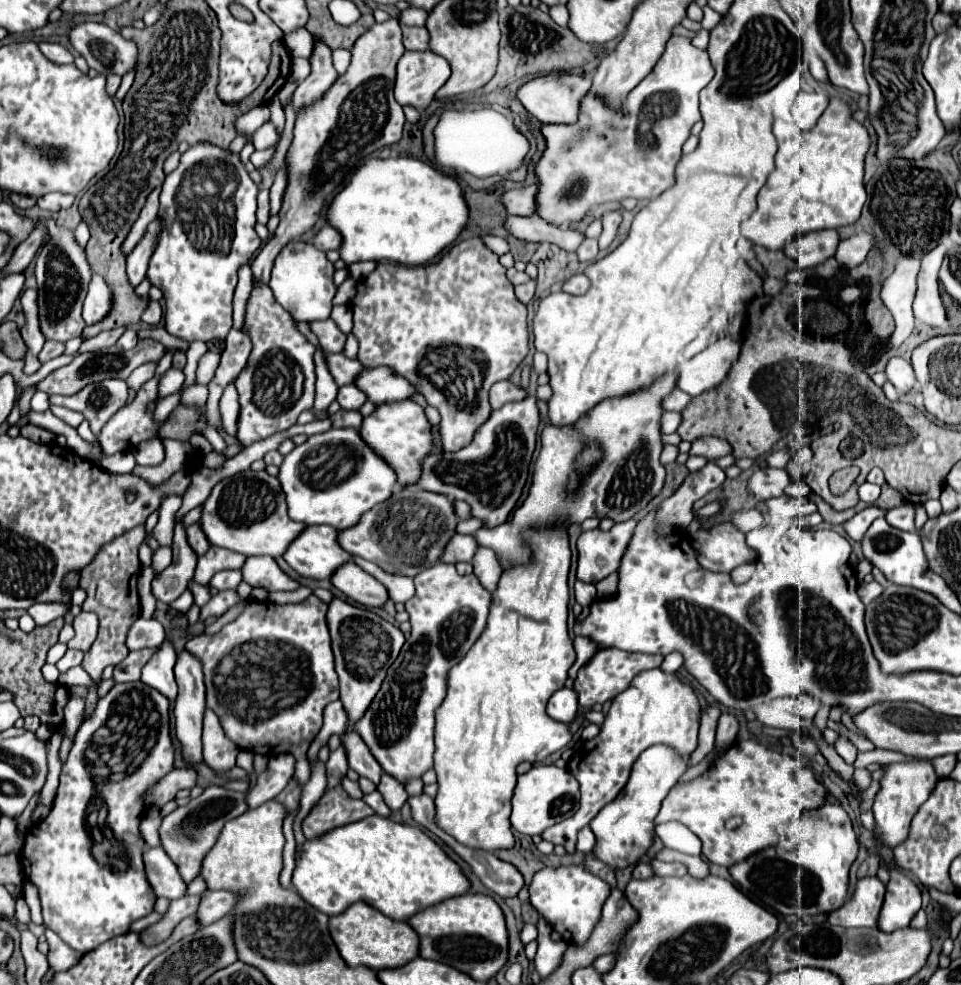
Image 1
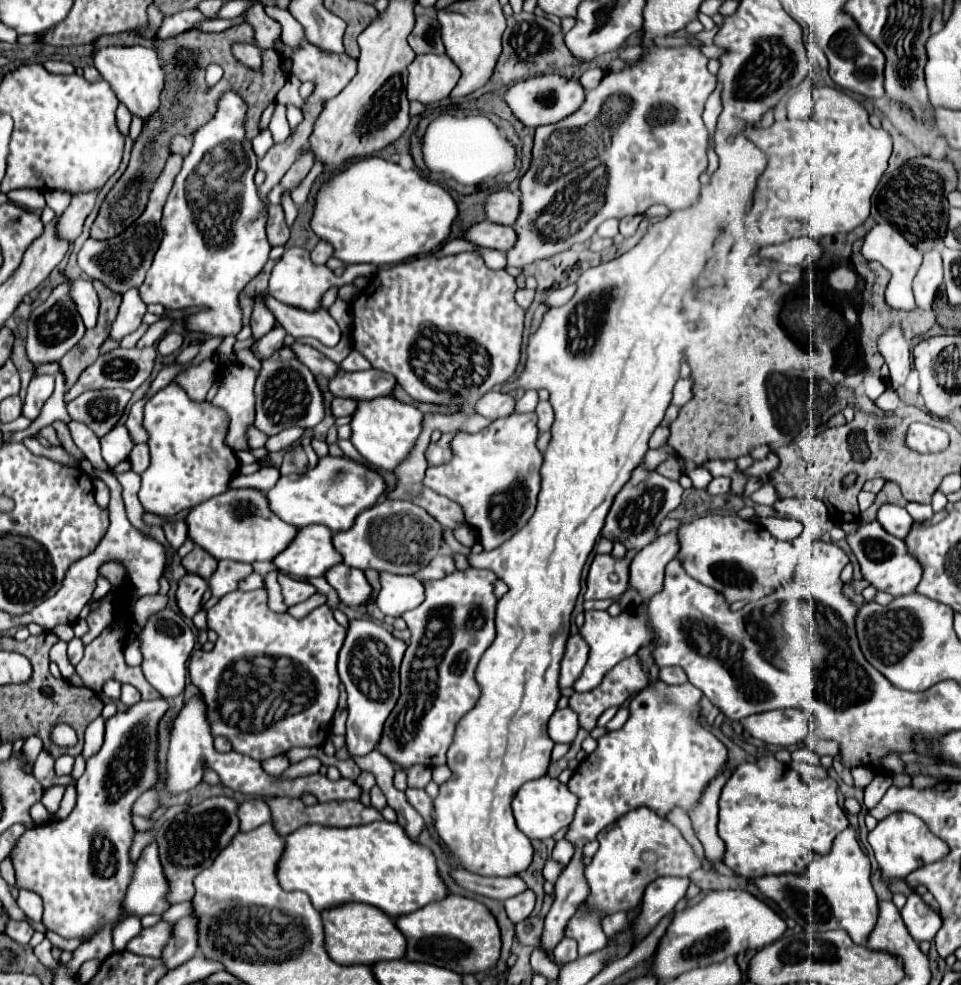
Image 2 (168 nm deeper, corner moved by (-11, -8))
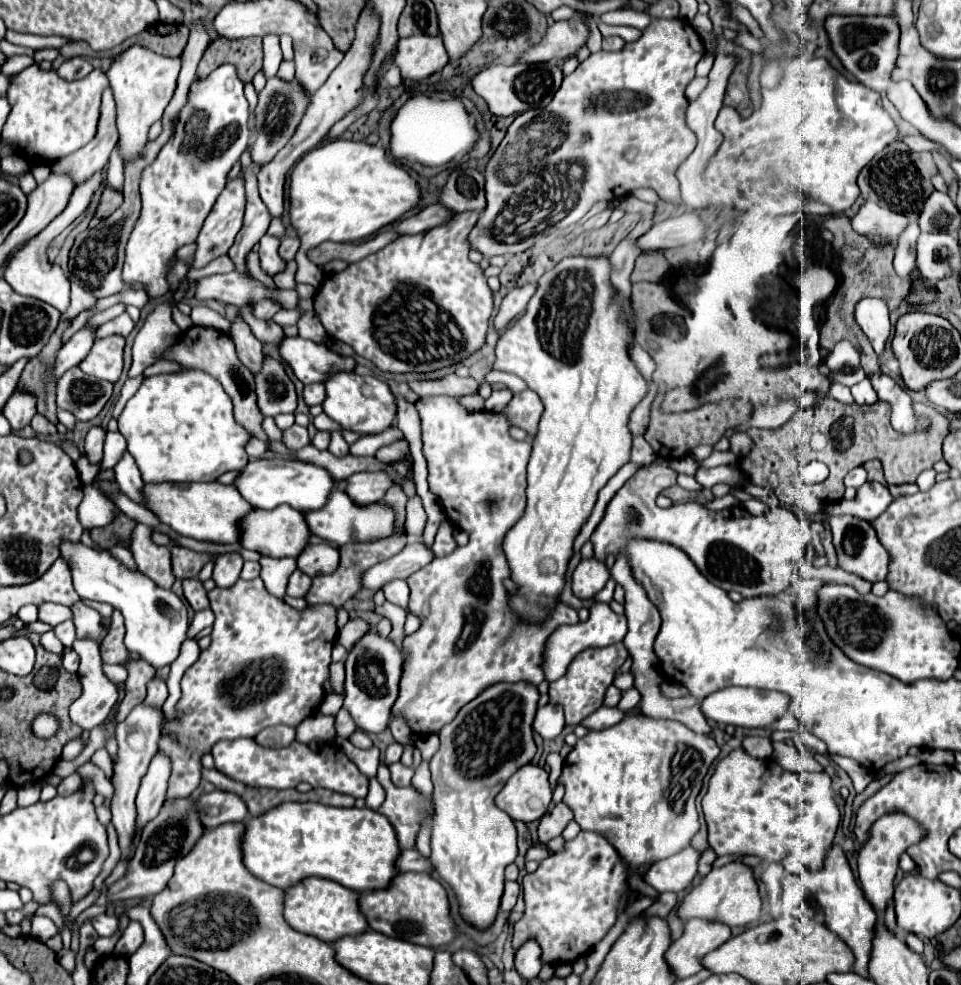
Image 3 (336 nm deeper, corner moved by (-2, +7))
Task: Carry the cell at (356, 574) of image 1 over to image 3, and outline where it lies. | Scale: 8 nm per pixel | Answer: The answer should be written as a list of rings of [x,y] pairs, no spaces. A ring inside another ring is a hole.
[[[309,544],[303,548],[303,552],[297,556],[297,568],[315,578],[319,574],[329,574],[333,568],[337,568],[339,552],[329,544]]]

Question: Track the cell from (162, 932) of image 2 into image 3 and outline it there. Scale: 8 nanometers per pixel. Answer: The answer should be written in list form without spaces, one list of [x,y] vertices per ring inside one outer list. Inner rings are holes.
[[[99,914],[95,918],[89,918],[89,922],[93,924],[93,928],[99,936],[111,936],[117,930],[117,918],[109,916],[109,914]]]

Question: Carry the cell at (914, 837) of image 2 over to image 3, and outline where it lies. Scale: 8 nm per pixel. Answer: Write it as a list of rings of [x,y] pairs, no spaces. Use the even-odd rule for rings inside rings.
[[[899,812],[893,816],[885,816],[873,824],[873,836],[865,846],[859,850],[857,870],[859,870],[859,884],[863,890],[865,900],[875,908],[875,912],[885,912],[891,898],[893,898],[893,880],[897,874],[899,856],[905,852],[909,844],[915,844],[921,838],[921,828],[909,820],[909,816],[901,816]]]

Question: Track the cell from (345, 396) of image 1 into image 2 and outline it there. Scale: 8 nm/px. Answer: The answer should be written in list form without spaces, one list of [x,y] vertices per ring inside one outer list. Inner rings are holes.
[[[336,397],[336,399],[332,401],[332,413],[334,413],[336,417],[344,417],[344,415],[354,415],[356,407],[358,407],[358,401],[354,401],[354,399],[344,399],[344,397]]]

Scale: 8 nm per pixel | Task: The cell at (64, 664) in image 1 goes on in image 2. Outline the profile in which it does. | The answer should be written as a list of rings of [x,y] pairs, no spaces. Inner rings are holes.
[[[74,637],[74,639],[68,643],[68,659],[70,659],[70,663],[76,667],[76,665],[82,661],[82,657],[84,657],[84,645],[82,645],[82,641],[80,641],[78,637]]]

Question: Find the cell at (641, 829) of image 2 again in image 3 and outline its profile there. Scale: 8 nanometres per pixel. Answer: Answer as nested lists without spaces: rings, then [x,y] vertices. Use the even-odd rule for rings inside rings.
[[[581,830],[573,840],[567,840],[561,852],[549,854],[545,860],[539,862],[539,868],[523,878],[523,898],[525,898],[525,912],[513,924],[513,950],[523,946],[527,940],[535,940],[541,948],[541,960],[549,964],[571,964],[579,956],[591,952],[591,948],[611,930],[619,914],[619,902],[629,892],[627,884],[627,868],[617,856],[617,850],[597,832]]]

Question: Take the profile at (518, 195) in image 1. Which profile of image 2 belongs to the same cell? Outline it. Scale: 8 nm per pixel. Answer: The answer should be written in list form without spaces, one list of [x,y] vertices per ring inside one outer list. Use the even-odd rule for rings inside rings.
[[[508,189],[496,191],[486,201],[486,219],[500,225],[514,225],[522,213],[522,201],[518,193]]]

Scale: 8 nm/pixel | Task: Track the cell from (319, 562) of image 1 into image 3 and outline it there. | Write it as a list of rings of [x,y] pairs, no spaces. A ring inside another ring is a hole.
[[[279,506],[269,512],[253,510],[247,516],[241,518],[241,538],[239,544],[247,550],[255,550],[263,556],[271,558],[283,558],[283,556],[299,556],[299,552],[307,546],[307,538],[311,536],[309,528],[305,528],[305,518],[303,512],[287,506]]]

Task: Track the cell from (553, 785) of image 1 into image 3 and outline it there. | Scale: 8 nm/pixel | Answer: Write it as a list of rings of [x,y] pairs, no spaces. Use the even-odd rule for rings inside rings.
[[[525,764],[495,796],[495,804],[513,820],[533,822],[547,812],[551,796],[553,790],[549,786],[547,772],[535,764]]]

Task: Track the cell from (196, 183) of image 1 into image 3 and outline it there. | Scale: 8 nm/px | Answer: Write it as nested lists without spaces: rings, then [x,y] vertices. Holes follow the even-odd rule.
[[[233,64],[215,68],[207,78],[193,80],[185,106],[173,120],[173,132],[153,164],[141,172],[141,212],[125,244],[123,280],[144,285],[150,298],[169,292],[167,272],[175,250],[191,244],[227,184],[227,172],[249,144],[249,104]]]

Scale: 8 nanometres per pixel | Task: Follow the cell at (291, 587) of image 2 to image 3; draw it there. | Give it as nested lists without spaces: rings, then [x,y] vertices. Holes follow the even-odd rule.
[[[295,570],[289,578],[289,584],[287,584],[287,596],[293,596],[293,598],[305,598],[307,592],[311,588],[311,578],[305,576],[303,572]]]

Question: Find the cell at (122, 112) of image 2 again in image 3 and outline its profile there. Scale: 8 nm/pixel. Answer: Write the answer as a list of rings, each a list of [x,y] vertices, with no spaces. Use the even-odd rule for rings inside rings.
[[[111,88],[103,92],[103,104],[101,104],[101,118],[97,124],[95,138],[79,148],[77,152],[59,158],[51,164],[53,172],[69,172],[77,184],[77,180],[85,180],[85,176],[91,176],[97,172],[97,168],[105,168],[109,154],[113,152],[117,144],[117,126],[115,126],[115,98]]]

